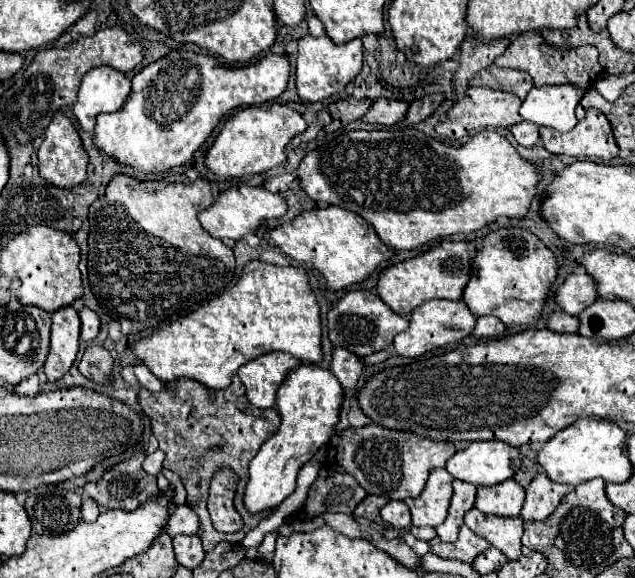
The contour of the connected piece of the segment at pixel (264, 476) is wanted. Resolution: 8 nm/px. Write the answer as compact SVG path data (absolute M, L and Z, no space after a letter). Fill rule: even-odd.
M302 364L290 372L290 380L278 392L276 408L282 416L280 430L260 448L256 458L250 462L250 478L244 492L244 506L254 516L280 506L296 490L296 478L300 468L326 444L338 422L344 390L338 378L330 370L322 370L314 364Z

